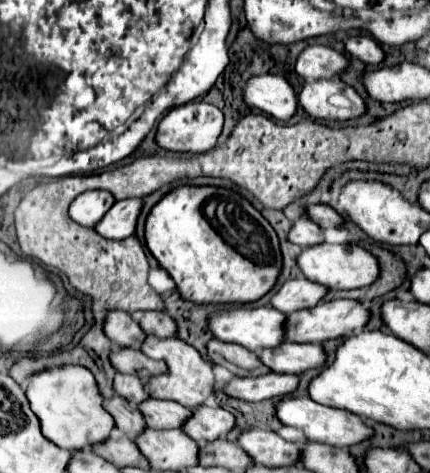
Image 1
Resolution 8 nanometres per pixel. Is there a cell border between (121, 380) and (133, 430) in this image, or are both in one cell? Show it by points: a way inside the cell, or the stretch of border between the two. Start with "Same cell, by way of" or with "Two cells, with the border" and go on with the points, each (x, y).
Two cells, with the border (115, 394), (122, 396), (123, 398), (126, 398), (131, 404), (134, 404), (135, 406)

